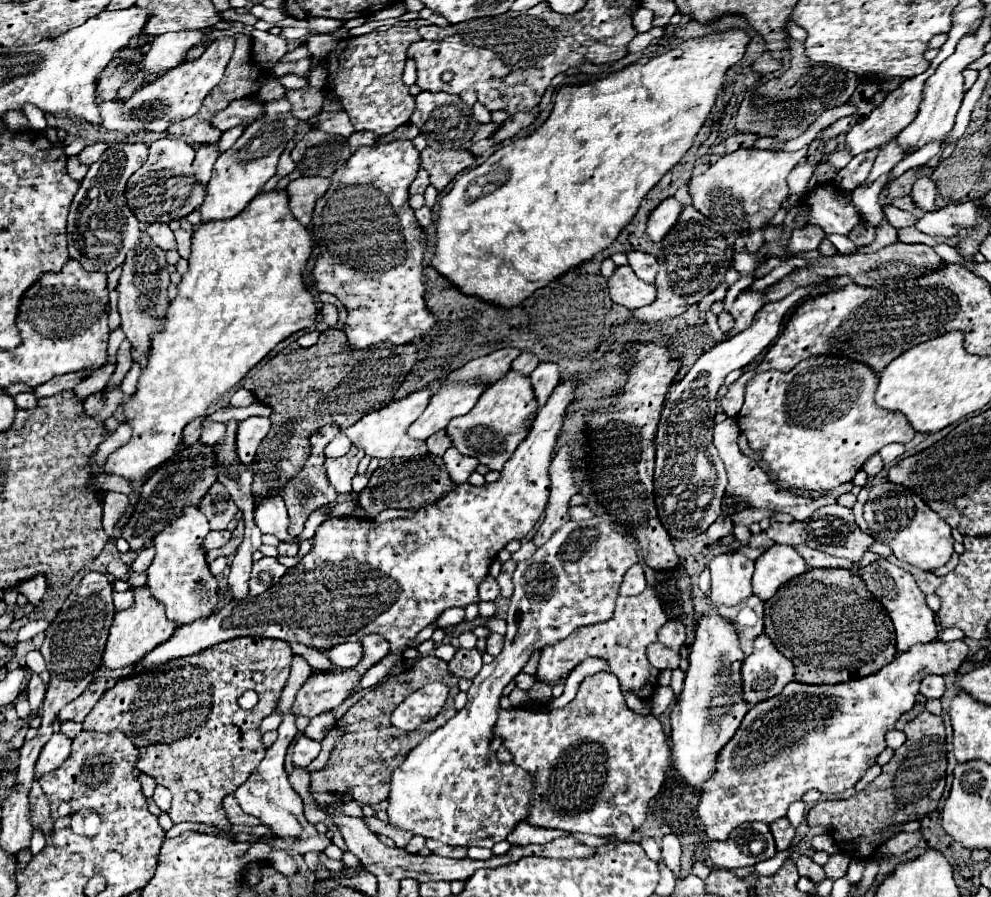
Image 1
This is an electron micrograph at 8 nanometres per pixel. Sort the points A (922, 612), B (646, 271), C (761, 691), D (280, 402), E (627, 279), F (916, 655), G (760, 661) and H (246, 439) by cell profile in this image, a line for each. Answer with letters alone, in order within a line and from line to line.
A
B
C G
D
E
F
H

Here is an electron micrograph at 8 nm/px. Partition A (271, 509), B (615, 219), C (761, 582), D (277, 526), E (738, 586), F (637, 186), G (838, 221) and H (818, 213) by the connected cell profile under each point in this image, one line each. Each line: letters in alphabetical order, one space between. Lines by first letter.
A D
B F
C
E
G H

